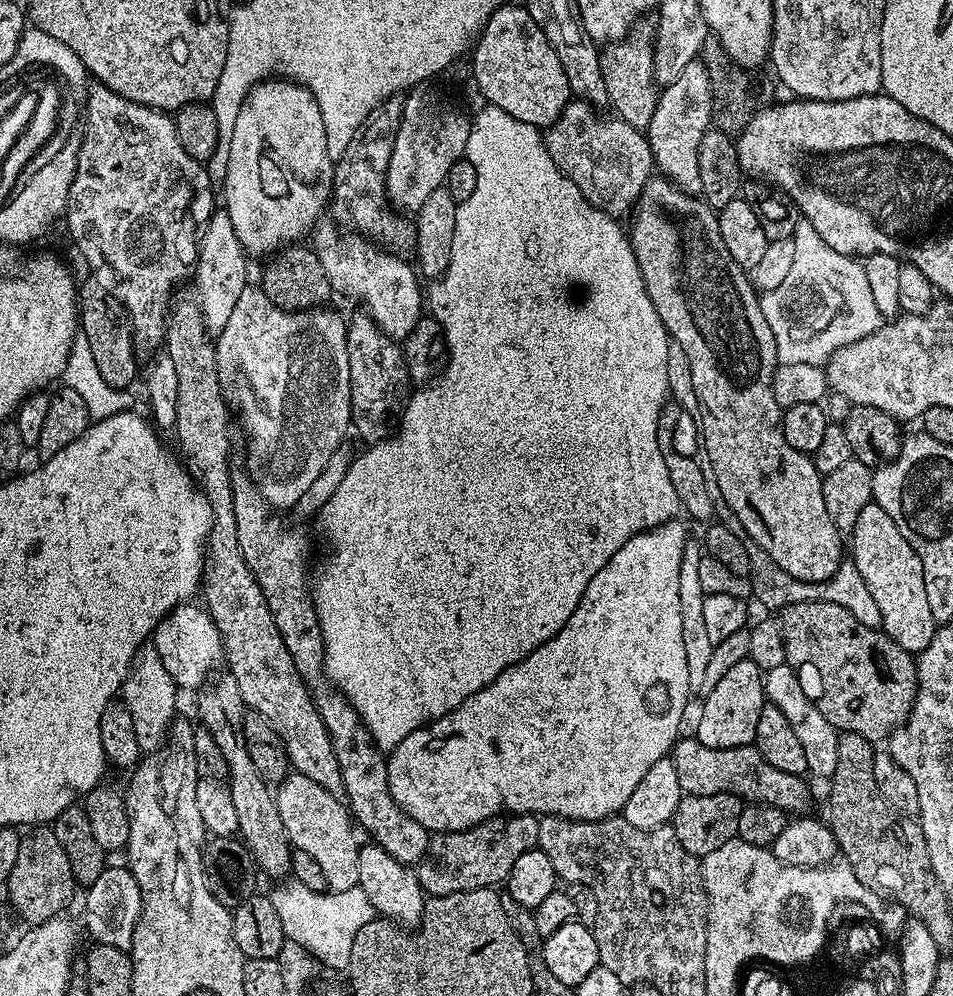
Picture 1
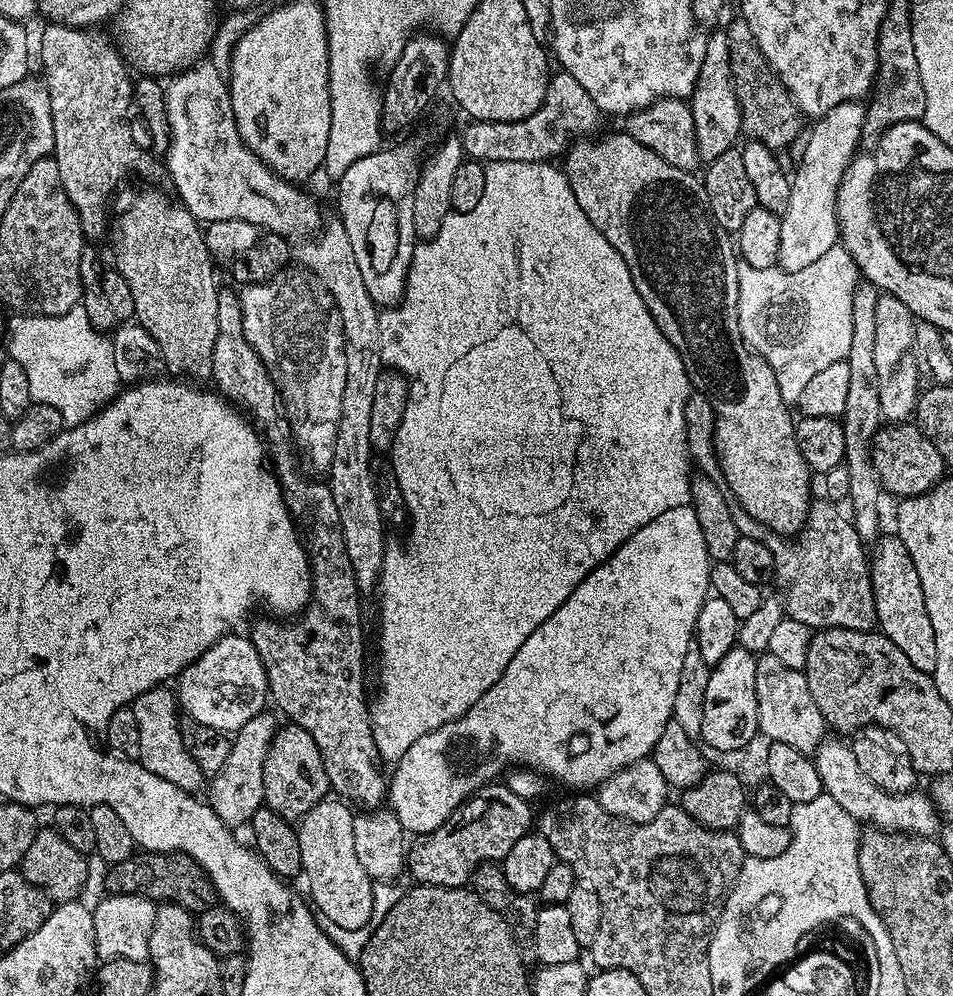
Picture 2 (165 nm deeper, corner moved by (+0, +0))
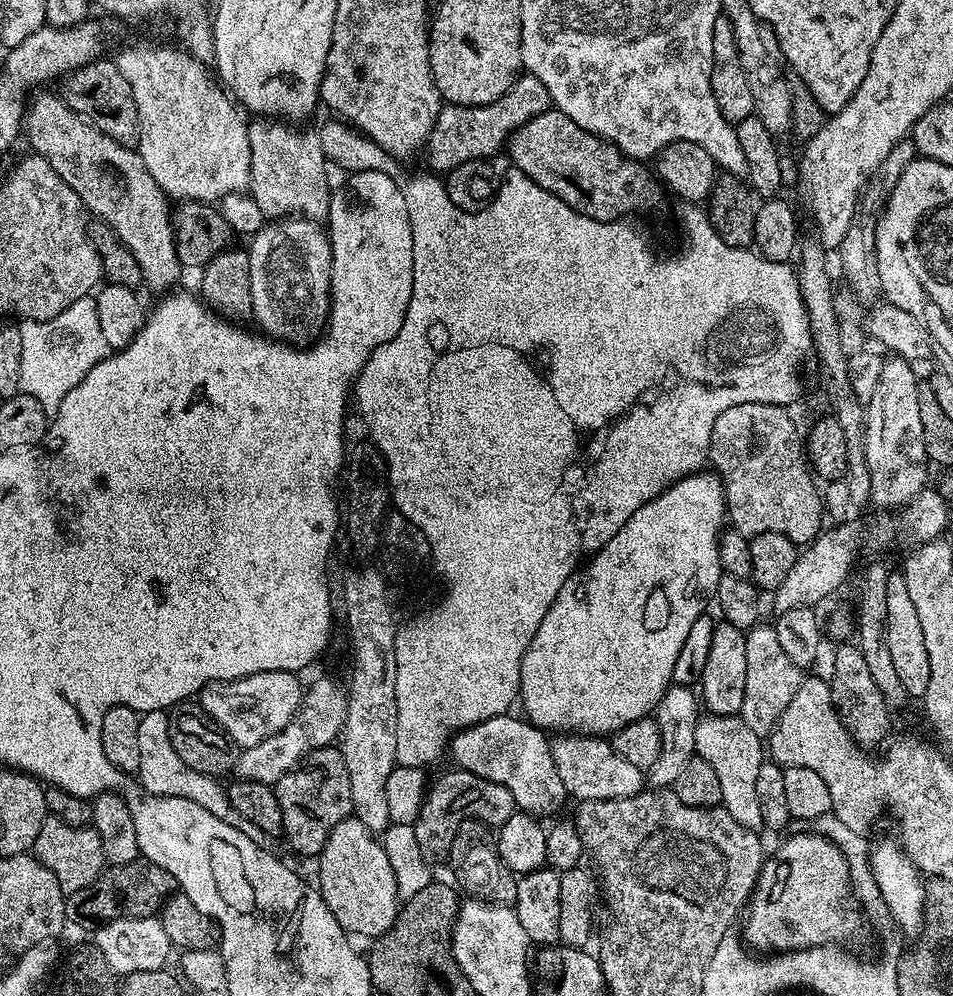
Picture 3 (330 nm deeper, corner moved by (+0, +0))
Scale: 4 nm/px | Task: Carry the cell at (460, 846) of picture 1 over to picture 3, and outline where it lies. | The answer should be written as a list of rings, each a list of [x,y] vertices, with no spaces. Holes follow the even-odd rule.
[[[463,770],[444,772],[436,781],[431,781],[424,797],[424,805],[416,816],[415,829],[419,849],[429,862],[443,861],[456,837],[456,831],[464,820],[480,820],[489,826],[505,824],[518,811],[514,794],[498,782],[478,778]]]

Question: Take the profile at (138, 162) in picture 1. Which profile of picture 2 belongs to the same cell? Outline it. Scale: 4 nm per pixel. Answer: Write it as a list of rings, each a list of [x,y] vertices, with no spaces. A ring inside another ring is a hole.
[[[48,22],[43,25],[44,33],[40,36],[40,64],[44,67],[44,76],[46,87],[48,89],[48,97],[50,98],[50,106],[52,107],[52,121],[54,122],[54,146],[56,147],[54,158],[58,162],[58,174],[62,174],[62,186],[66,186],[66,194],[70,198],[70,202],[74,206],[74,210],[78,214],[78,218],[82,222],[82,230],[85,237],[100,236],[104,231],[109,231],[110,220],[108,224],[108,199],[112,196],[112,191],[119,186],[120,180],[127,178],[131,172],[136,172],[139,168],[144,168],[148,164],[148,156],[142,149],[136,145],[136,140],[132,137],[132,132],[128,129],[128,111],[134,108],[134,80],[128,77],[130,73],[129,65],[123,56],[120,55],[117,45],[111,39],[108,40],[100,33],[100,30],[93,30],[91,27],[76,28],[71,24],[61,24],[57,22]]]

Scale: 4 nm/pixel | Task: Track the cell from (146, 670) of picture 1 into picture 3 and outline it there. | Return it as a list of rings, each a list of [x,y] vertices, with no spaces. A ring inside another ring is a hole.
[[[157,710],[141,715],[138,722],[138,747],[142,757],[138,782],[150,794],[170,798],[190,798],[190,802],[198,802],[202,810],[210,810],[214,818],[222,818],[222,822],[234,826],[234,830],[240,831],[241,834],[246,834],[250,842],[261,846],[269,843],[270,838],[267,834],[258,830],[258,826],[254,826],[250,818],[242,818],[242,814],[238,814],[238,810],[232,808],[225,785],[217,777],[198,774],[198,770],[190,770],[190,766],[186,766],[186,762],[178,758],[174,746],[170,746],[170,722],[167,711]]]

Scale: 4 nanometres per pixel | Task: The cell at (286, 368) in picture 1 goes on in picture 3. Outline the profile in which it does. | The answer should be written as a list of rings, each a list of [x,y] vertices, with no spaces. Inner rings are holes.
[[[276,218],[265,223],[263,228],[251,237],[252,245],[246,251],[250,258],[250,298],[252,299],[252,320],[260,323],[259,331],[263,335],[293,346],[308,346],[320,339],[328,327],[328,313],[332,306],[332,243],[328,240],[327,231],[315,220],[303,218]]]

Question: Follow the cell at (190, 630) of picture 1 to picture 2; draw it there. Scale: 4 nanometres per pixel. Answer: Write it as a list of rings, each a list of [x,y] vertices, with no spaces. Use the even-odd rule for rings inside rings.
[[[236,635],[223,636],[194,663],[186,665],[178,677],[180,685],[174,688],[183,715],[229,734],[235,734],[239,728],[246,726],[246,722],[250,722],[250,718],[265,711],[270,700],[266,670],[262,666],[262,658],[258,658],[258,650],[254,650],[247,635]]]

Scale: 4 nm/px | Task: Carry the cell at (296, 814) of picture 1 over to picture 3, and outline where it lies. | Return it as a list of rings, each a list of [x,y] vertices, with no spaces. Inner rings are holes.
[[[355,814],[338,822],[338,826],[330,830],[330,838],[326,838],[326,846],[320,851],[318,863],[318,891],[326,906],[330,906],[330,914],[338,918],[345,932],[353,937],[375,938],[390,930],[402,903],[398,882],[395,881],[395,871],[390,866],[390,859],[387,858],[381,841],[366,830],[362,822],[358,822]]]

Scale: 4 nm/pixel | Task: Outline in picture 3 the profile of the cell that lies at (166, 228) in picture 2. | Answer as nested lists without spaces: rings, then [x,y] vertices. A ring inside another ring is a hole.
[[[42,90],[36,94],[38,96],[33,95],[24,113],[22,132],[26,140],[28,136],[28,144],[32,147],[29,149],[35,155],[46,158],[46,162],[54,166],[58,178],[62,178],[62,182],[66,182],[66,186],[70,186],[70,190],[78,194],[85,209],[95,219],[110,226],[114,234],[118,234],[126,250],[130,250],[134,262],[138,262],[138,270],[142,270],[142,281],[145,285],[149,284],[154,291],[160,292],[159,294],[175,289],[179,285],[176,283],[180,280],[182,265],[176,253],[176,243],[172,233],[174,212],[171,207],[168,209],[169,197],[160,189],[158,182],[150,178],[136,148],[127,148],[114,142],[114,138],[102,134],[102,130],[95,128],[91,120],[85,120],[73,108],[68,107],[57,93],[55,96],[48,91],[52,90]]]

